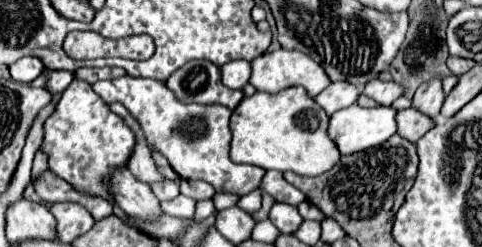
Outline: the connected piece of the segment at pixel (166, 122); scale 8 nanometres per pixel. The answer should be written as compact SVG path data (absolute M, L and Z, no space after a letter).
M121 76L115 80L101 80L93 84L93 90L107 102L121 102L129 114L139 122L149 150L161 152L171 168L187 180L209 182L217 192L231 192L245 196L255 190L255 182L261 182L265 176L263 168L251 164L235 164L229 158L229 108L211 106L211 104L181 104L177 96L161 80Z

